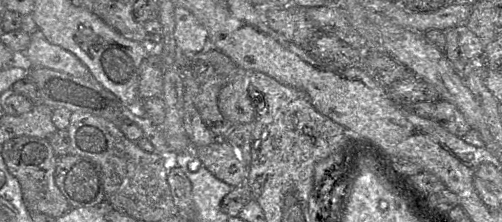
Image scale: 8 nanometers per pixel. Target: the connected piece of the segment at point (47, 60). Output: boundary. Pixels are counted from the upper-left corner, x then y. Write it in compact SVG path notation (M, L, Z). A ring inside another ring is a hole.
M38 30L24 53L31 68L47 68L67 73L74 77L92 76L86 65L73 53L61 46L51 44Z

